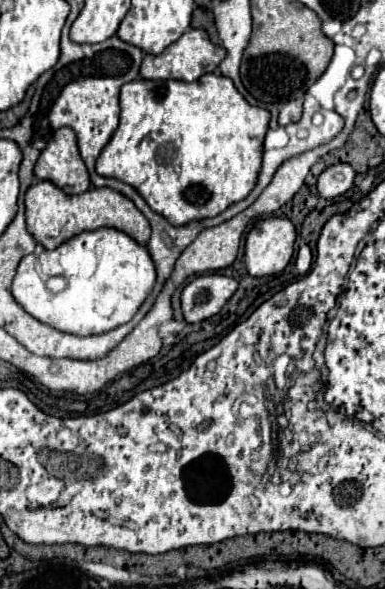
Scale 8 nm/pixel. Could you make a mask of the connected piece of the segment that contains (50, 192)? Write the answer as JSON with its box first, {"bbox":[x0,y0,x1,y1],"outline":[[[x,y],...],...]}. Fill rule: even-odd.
{"bbox":[25,180,151,250],"outline":[[[41,180],[29,186],[29,190],[25,192],[25,222],[29,234],[47,250],[57,248],[59,244],[63,244],[65,240],[83,230],[97,230],[97,228],[121,230],[141,246],[145,246],[151,236],[147,218],[121,192],[115,192],[111,188],[89,188],[83,194],[69,196],[59,186],[53,186],[53,182],[49,180]]]}

